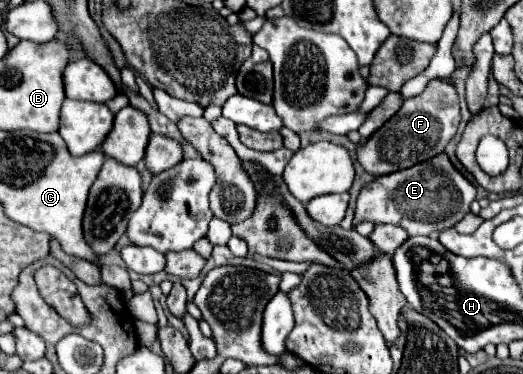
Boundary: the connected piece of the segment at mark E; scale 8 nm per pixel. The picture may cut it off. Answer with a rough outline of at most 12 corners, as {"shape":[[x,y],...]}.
{"shape":[[446,154],[380,176],[360,222],[410,236],[452,228],[476,188]]}

